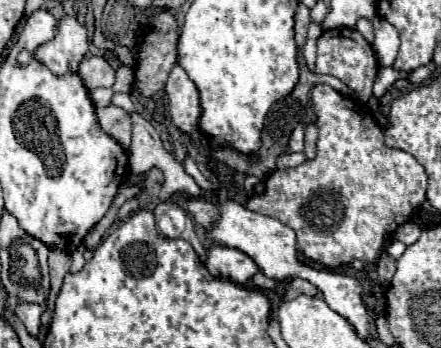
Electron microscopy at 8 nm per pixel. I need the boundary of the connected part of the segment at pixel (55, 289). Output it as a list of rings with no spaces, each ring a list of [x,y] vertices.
[[[55,249],[51,251],[51,257],[49,257],[49,271],[51,271],[51,293],[49,293],[49,299],[47,299],[47,309],[41,317],[43,325],[49,325],[51,323],[51,317],[53,317],[53,307],[55,307],[55,297],[61,289],[61,283],[63,283],[63,277],[65,273],[69,271],[71,267],[71,253],[65,253],[61,249]]]

